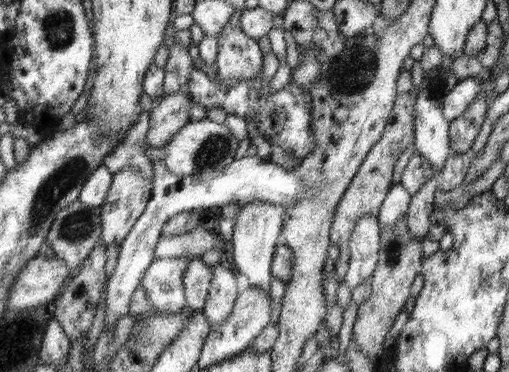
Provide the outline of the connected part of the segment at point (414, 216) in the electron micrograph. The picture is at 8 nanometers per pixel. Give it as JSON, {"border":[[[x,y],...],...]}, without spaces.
{"border":[[[434,171],[429,182],[425,183],[415,195],[411,195],[407,217],[407,227],[413,233],[413,237],[419,237],[422,241],[428,238],[430,220],[433,211],[433,202],[437,188],[441,186],[439,172]]]}

